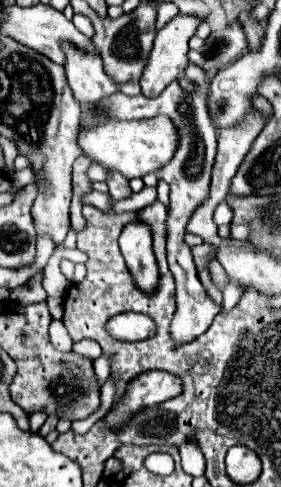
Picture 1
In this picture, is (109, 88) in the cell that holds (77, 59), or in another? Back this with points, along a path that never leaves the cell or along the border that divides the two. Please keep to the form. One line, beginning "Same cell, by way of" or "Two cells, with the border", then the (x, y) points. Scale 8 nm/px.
Same cell, by way of (94, 71)

